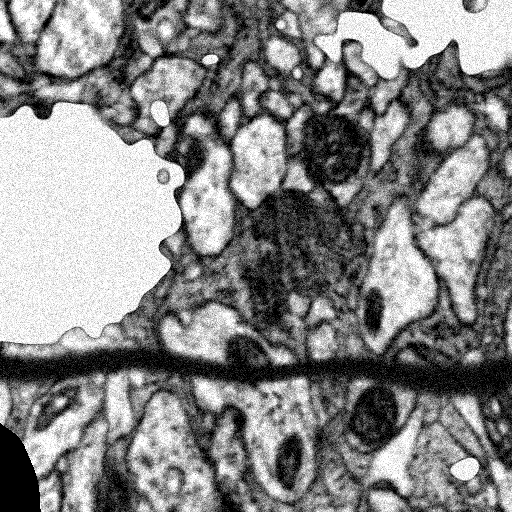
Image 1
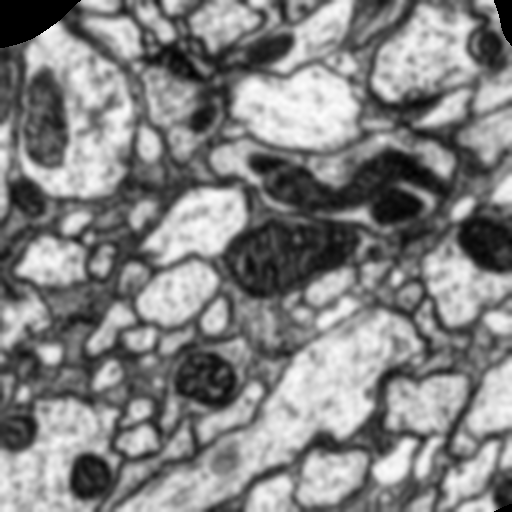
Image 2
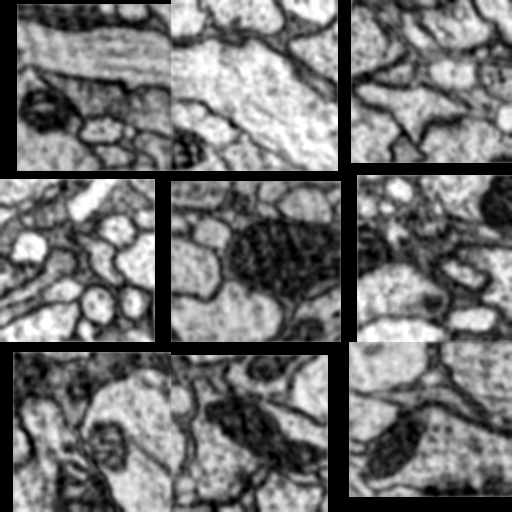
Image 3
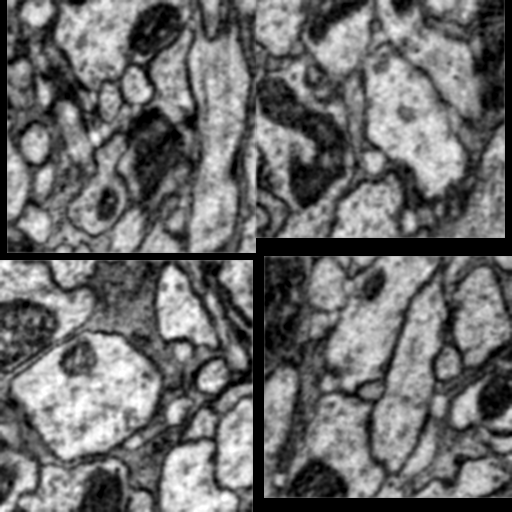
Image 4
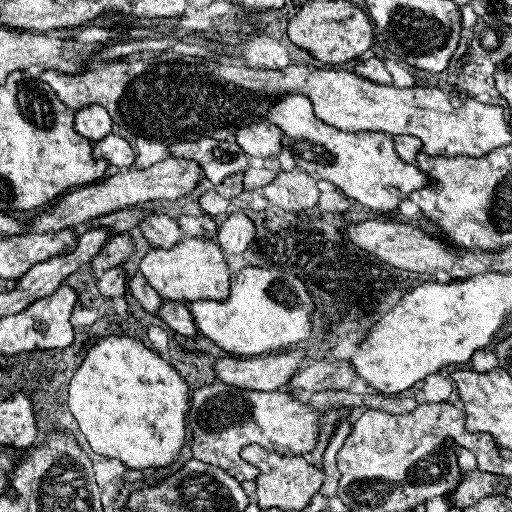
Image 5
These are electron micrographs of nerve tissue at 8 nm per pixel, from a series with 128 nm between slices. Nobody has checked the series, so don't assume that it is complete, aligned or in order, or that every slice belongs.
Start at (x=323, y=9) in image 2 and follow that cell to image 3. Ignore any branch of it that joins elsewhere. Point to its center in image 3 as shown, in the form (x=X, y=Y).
(x=236, y=434)

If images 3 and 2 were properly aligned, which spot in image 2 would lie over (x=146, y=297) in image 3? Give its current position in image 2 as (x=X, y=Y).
(x=155, y=258)

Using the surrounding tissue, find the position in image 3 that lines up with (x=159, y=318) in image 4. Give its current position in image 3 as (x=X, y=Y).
(x=70, y=357)

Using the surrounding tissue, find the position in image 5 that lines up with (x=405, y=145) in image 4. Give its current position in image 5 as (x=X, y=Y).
(x=418, y=358)

